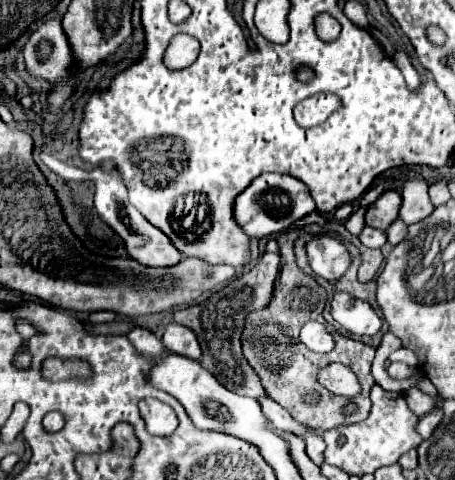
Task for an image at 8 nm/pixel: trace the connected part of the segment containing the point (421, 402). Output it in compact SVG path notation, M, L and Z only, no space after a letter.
M410 388L408 392L406 392L406 402L408 402L408 408L416 414L416 416L424 416L424 414L428 414L432 408L434 408L434 404L438 402L438 400L432 400L430 396L426 396L422 390L418 390L418 388Z

